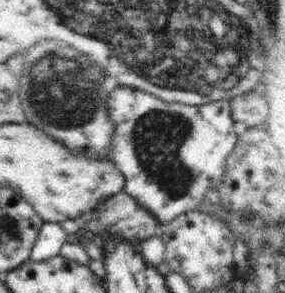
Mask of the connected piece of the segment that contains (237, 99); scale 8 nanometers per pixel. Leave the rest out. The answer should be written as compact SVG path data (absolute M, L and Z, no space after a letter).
M251 91L233 96L230 101L231 118L241 130L265 123L269 107L263 94L257 95L256 91Z

